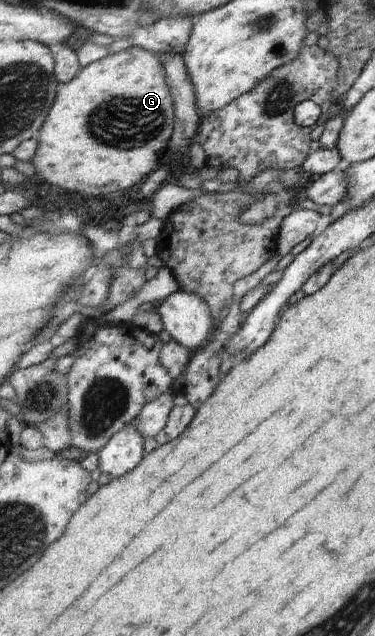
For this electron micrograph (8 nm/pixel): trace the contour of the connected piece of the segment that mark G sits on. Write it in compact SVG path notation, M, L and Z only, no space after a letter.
M133 45L127 50L122 50L115 54L107 54L106 57L92 62L84 67L72 81L61 85L53 109L50 110L45 125L39 131L37 154L34 161L30 163L35 166L36 174L44 181L45 186L56 185L68 192L96 193L98 195L100 192L106 193L110 190L132 189L134 185L143 183L148 175L159 168L158 160L169 149L176 121L174 98L167 82L166 70L161 55L148 51L142 46Z

